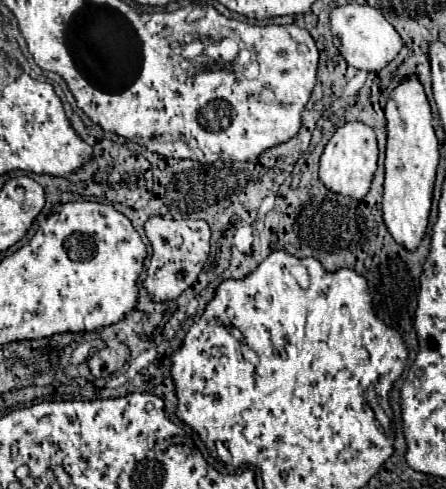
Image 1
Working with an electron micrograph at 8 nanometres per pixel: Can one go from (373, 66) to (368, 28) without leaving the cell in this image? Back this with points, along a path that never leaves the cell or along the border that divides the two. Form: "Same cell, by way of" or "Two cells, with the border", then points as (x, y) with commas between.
Same cell, by way of (373, 47)

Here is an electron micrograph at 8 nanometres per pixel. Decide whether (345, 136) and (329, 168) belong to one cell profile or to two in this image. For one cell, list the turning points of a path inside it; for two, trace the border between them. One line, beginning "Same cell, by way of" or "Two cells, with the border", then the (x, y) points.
Same cell, by way of (337, 151)

